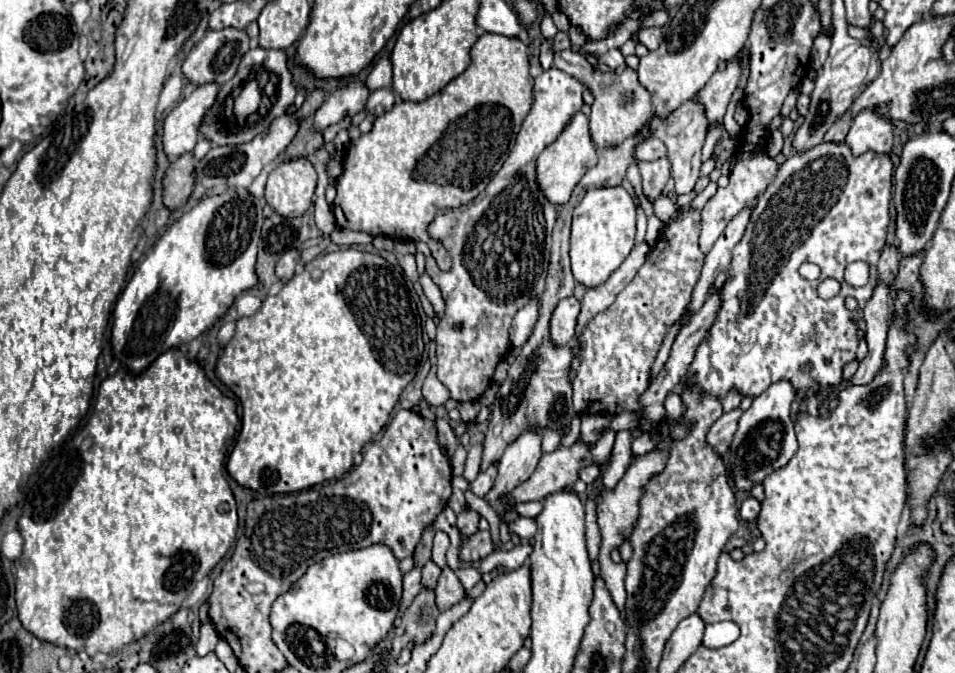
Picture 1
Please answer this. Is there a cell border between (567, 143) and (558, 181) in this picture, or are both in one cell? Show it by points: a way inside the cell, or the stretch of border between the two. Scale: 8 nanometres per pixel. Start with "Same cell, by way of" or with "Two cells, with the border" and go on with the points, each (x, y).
Same cell, by way of (561, 162)

